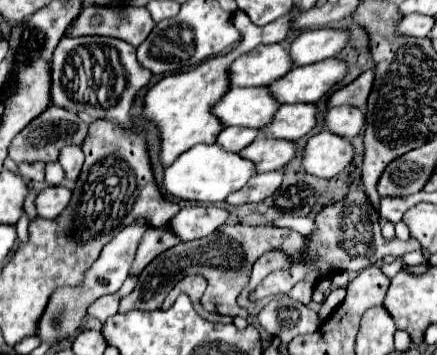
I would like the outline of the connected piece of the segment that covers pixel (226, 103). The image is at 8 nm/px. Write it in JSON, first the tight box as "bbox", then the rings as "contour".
{"bbox":[212,86,278,128],"contour":[[[266,86],[260,88],[230,88],[220,104],[212,108],[212,114],[220,118],[220,124],[242,126],[242,128],[262,128],[268,124],[278,110],[278,102],[268,94]]]}

